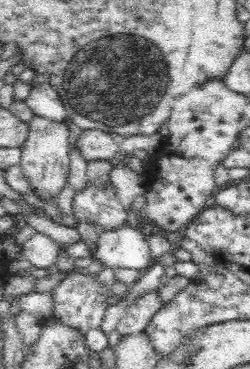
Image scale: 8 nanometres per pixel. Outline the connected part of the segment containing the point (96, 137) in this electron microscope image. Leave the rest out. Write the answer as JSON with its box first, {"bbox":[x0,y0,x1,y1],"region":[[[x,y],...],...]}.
{"bbox":[75,129,120,162],"region":[[[100,129],[85,130],[75,143],[88,162],[93,160],[109,161],[118,152],[120,141],[113,134]]]}

